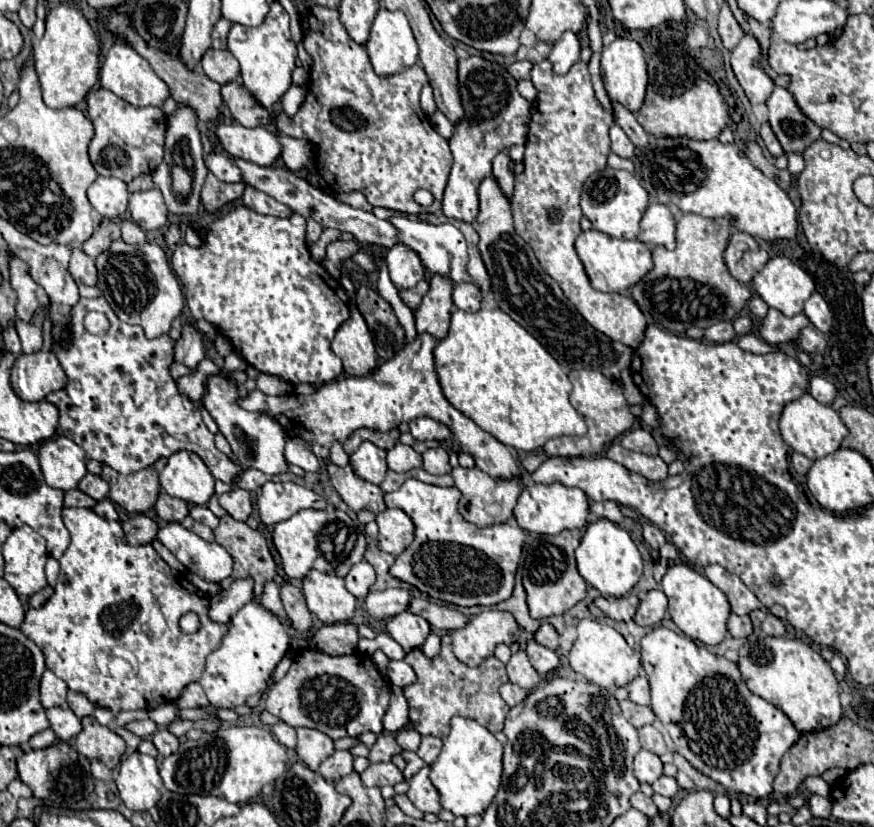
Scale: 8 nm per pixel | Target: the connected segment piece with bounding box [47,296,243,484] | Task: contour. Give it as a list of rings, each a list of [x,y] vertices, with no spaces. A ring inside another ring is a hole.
[[[103,296],[81,298],[77,306],[71,310],[69,330],[71,330],[71,338],[67,338],[63,346],[53,346],[53,352],[57,354],[57,360],[67,374],[67,386],[63,390],[51,392],[47,396],[47,402],[55,404],[59,410],[61,434],[71,436],[71,440],[75,440],[85,450],[89,460],[109,464],[113,470],[121,474],[129,474],[129,472],[137,472],[147,466],[153,466],[163,456],[169,458],[179,450],[187,450],[187,452],[195,452],[207,464],[211,474],[221,482],[231,484],[237,476],[243,474],[241,466],[231,462],[223,452],[215,448],[213,434],[205,428],[197,406],[177,390],[177,384],[169,374],[169,366],[173,362],[173,340],[169,338],[169,334],[149,340],[143,334],[143,328],[121,322]],[[89,310],[103,310],[103,314],[109,318],[111,328],[105,334],[93,336],[83,328],[83,316]]]

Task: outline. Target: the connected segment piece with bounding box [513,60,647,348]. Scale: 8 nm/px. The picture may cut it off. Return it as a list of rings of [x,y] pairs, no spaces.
[[[549,60],[537,62],[531,68],[531,82],[537,88],[537,98],[531,108],[531,122],[529,122],[529,134],[525,142],[525,158],[523,158],[523,172],[515,176],[515,194],[513,194],[513,220],[515,220],[515,232],[533,248],[537,260],[545,268],[545,272],[559,282],[565,296],[575,304],[579,314],[599,332],[609,336],[611,340],[617,340],[629,348],[637,348],[643,342],[645,334],[645,316],[639,310],[639,306],[621,294],[605,294],[595,288],[591,288],[589,278],[583,270],[583,264],[573,248],[575,238],[581,234],[579,220],[581,220],[581,208],[579,208],[579,196],[583,190],[583,182],[595,172],[607,166],[607,156],[611,154],[611,142],[609,142],[609,128],[613,124],[613,116],[599,104],[595,98],[591,76],[585,62],[577,62],[571,66],[571,70],[563,76],[555,74]]]

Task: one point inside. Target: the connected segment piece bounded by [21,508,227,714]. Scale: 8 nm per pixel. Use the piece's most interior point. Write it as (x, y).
(111, 630)

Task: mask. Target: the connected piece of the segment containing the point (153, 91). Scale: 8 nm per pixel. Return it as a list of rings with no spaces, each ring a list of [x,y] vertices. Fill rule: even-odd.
[[[115,42],[111,46],[111,50],[107,52],[107,58],[101,66],[101,86],[111,90],[113,94],[117,94],[119,98],[127,100],[131,106],[157,106],[163,108],[165,100],[171,96],[167,84],[163,84],[163,80],[151,70],[149,62],[145,58],[141,58],[131,46],[127,46],[125,42]]]

